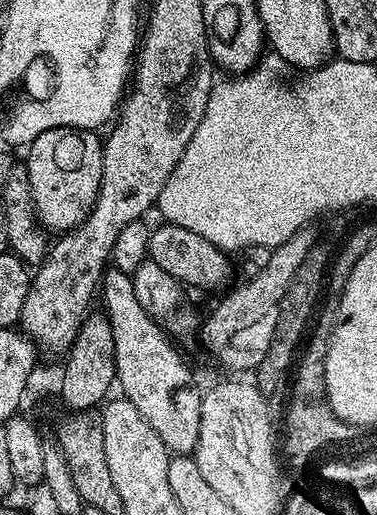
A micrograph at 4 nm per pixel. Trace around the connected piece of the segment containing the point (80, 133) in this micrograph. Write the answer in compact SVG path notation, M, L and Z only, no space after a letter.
M57 128L56 130L48 130L44 134L40 134L28 146L30 157L25 157L24 163L28 170L28 180L31 182L31 198L34 202L34 213L37 216L37 221L47 233L61 234L70 231L71 228L76 227L82 222L87 214L90 213L90 207L93 206L98 191L100 190L100 174L102 173L102 145L103 141L98 140L99 133L94 130L87 130L84 128Z

